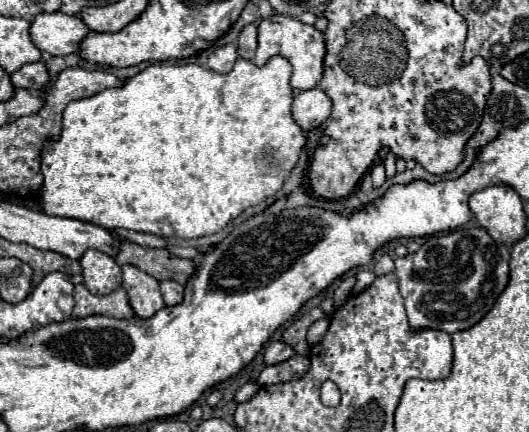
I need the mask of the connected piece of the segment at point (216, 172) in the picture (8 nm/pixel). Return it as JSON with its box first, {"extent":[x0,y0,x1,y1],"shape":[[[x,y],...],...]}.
{"extent":[38,57,306,239],"shape":[[[272,57],[264,67],[256,67],[252,61],[238,59],[234,65],[234,71],[220,75],[212,69],[204,69],[200,65],[156,63],[134,75],[124,83],[120,89],[104,89],[102,93],[96,93],[86,99],[72,101],[64,109],[62,119],[62,135],[54,141],[48,139],[42,147],[42,175],[44,183],[40,189],[38,207],[42,213],[58,215],[58,217],[72,217],[88,223],[96,223],[106,229],[128,229],[128,231],[142,231],[152,233],[160,237],[182,237],[182,239],[198,239],[204,235],[214,235],[220,229],[224,229],[232,219],[242,215],[248,207],[254,207],[262,203],[264,199],[276,195],[288,177],[288,173],[294,169],[298,161],[298,153],[306,143],[306,137],[302,129],[294,123],[290,115],[292,105],[292,87],[290,87],[290,75],[292,65],[282,57]]]}

